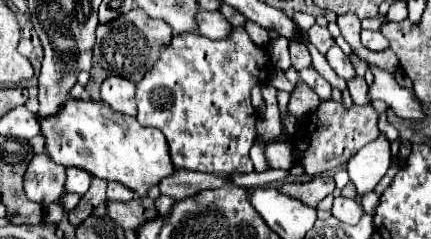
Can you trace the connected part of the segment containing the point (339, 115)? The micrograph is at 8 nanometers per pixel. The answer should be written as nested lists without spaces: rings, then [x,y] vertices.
[[[328,100],[318,106],[318,110],[308,118],[308,130],[296,136],[296,150],[300,154],[300,162],[306,168],[306,174],[318,176],[322,172],[342,168],[364,144],[378,138],[378,116],[372,104],[352,106],[346,110],[342,104]]]

